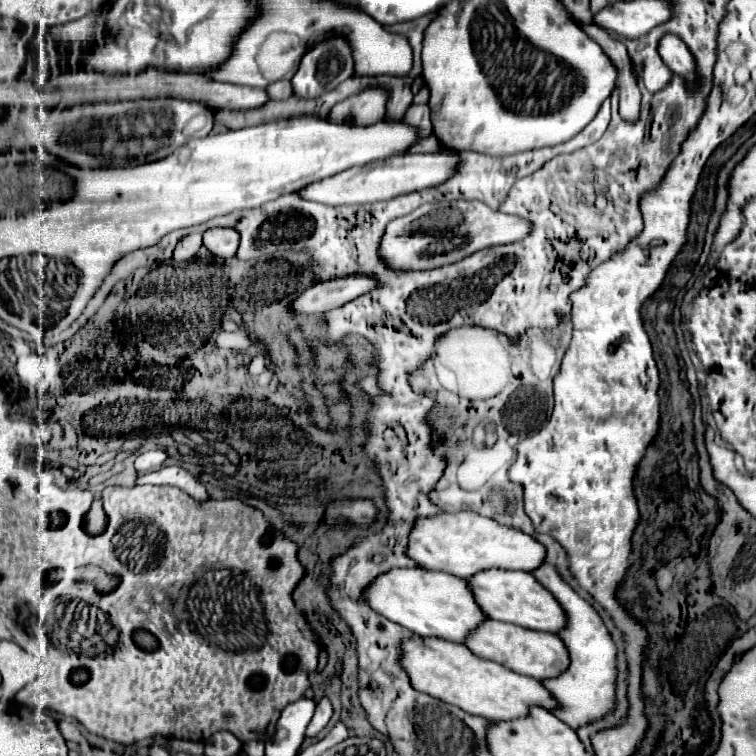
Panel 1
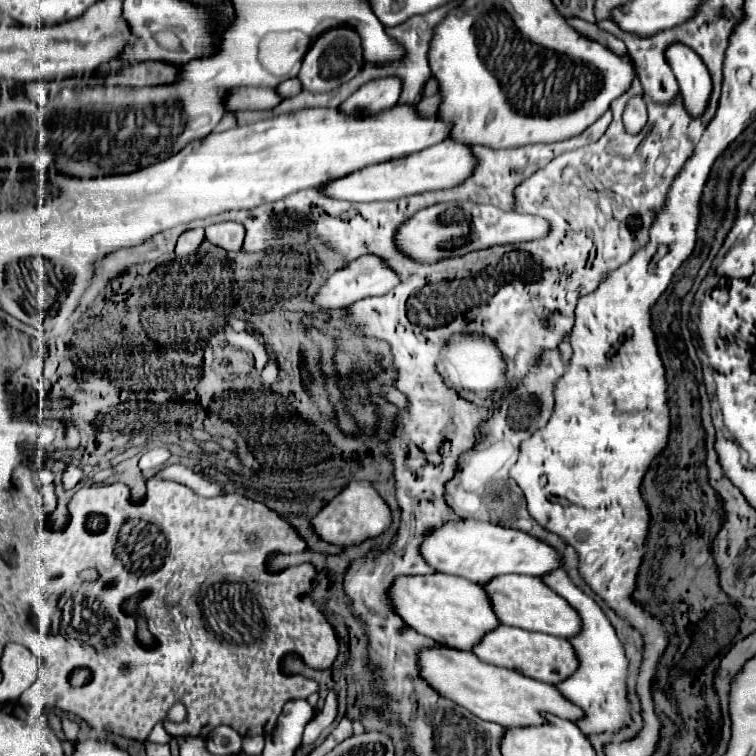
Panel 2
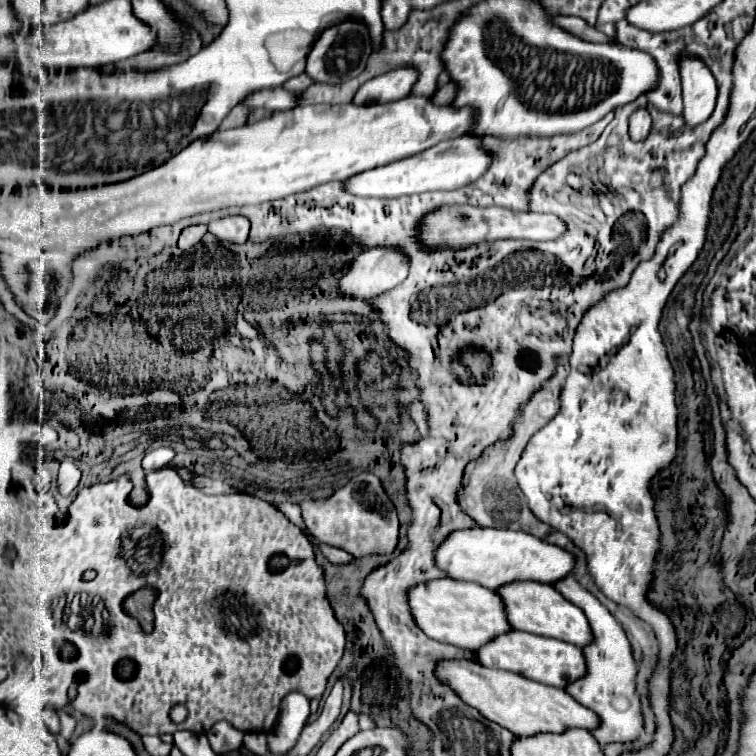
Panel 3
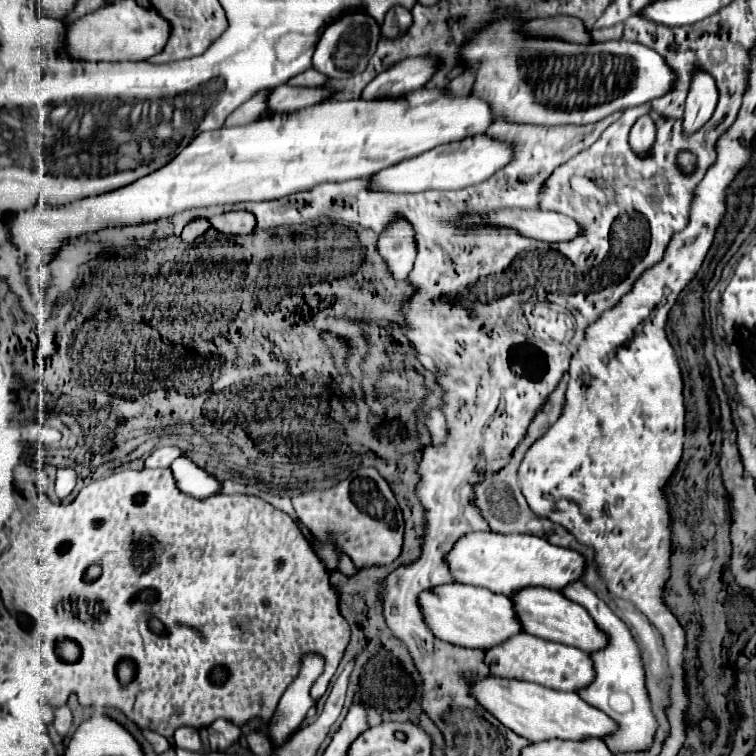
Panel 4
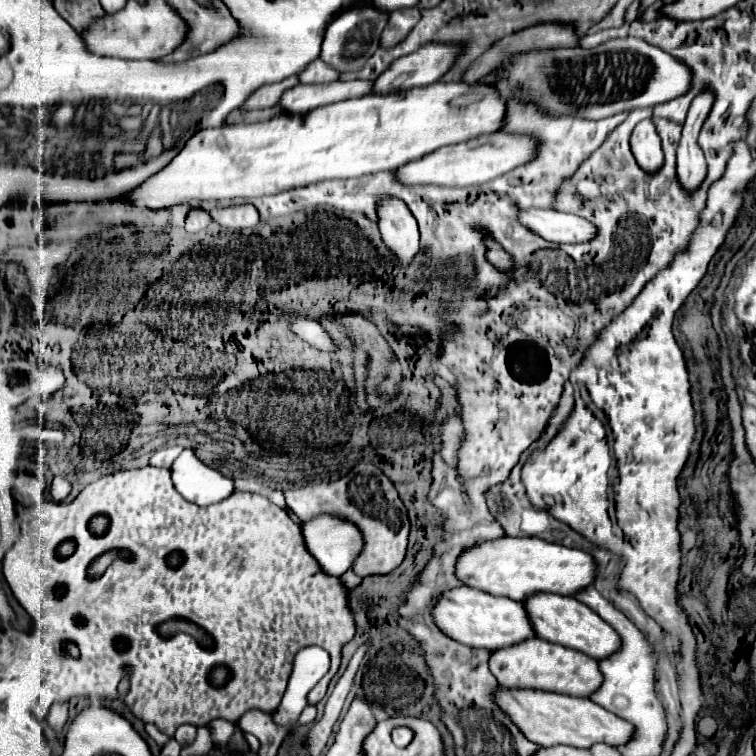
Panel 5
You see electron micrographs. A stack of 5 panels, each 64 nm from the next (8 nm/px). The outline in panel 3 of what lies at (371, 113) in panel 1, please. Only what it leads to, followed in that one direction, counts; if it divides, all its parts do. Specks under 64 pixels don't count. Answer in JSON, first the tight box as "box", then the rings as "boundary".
{"box":[354,66,416,104],"boundary":[[[400,66],[394,72],[380,74],[368,80],[354,96],[356,104],[372,104],[372,102],[392,102],[408,96],[412,92],[412,84],[416,84],[416,68]]]}

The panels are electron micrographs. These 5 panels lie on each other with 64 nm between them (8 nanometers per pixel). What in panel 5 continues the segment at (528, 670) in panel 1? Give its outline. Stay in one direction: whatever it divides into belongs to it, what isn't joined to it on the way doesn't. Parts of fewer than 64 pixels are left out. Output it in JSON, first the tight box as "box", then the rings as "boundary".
{"box":[490,638,604,698],"boundary":[[[540,638],[492,652],[490,670],[496,676],[498,684],[504,688],[540,688],[544,692],[568,694],[578,698],[590,698],[592,692],[596,692],[596,688],[600,688],[600,684],[604,682],[596,660],[578,650],[564,648]]]}

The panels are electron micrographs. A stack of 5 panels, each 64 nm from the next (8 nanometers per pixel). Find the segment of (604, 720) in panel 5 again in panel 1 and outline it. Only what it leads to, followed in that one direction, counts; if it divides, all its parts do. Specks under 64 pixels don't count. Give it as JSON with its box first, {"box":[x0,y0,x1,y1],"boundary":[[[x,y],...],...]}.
{"box":[402,638,558,720],"boundary":[[[412,638],[404,642],[402,660],[416,690],[486,720],[518,720],[528,716],[530,706],[540,706],[546,710],[558,708],[556,698],[540,680],[516,674],[496,662],[478,658],[464,644],[438,638]]]}

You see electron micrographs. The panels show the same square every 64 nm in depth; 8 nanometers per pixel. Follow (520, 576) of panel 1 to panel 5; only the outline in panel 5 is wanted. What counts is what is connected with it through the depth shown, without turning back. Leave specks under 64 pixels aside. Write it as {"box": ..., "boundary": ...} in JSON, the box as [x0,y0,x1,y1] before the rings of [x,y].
{"box":[524,594,622,662],"boundary":[[[536,594],[536,596],[530,596],[524,602],[524,606],[526,606],[528,616],[532,620],[532,626],[536,630],[536,636],[542,638],[542,640],[548,640],[548,642],[578,650],[586,656],[592,656],[598,662],[604,660],[606,656],[616,654],[622,648],[620,634],[608,622],[604,622],[592,608],[578,602],[576,598]]]}

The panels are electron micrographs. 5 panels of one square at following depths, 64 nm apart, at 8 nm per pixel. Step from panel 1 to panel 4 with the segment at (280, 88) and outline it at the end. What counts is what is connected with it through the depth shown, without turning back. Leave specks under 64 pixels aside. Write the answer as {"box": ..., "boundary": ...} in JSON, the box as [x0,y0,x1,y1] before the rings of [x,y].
{"box":[288,68,328,86],"boundary":[[[314,68],[288,80],[288,84],[292,84],[292,86],[324,86],[326,82],[328,82],[328,76],[324,76],[322,72],[316,72]]]}

